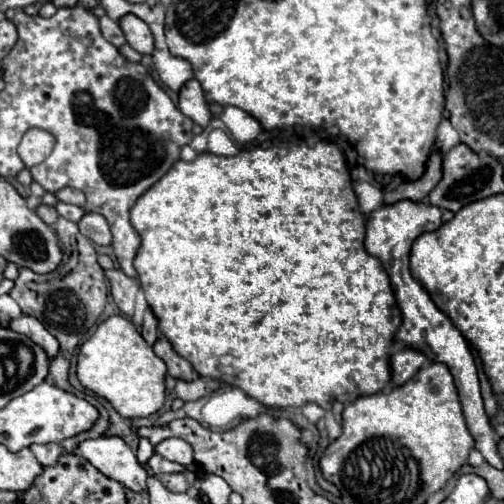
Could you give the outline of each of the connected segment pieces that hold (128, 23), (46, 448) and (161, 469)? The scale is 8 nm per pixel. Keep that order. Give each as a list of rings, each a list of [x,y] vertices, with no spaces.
[[[125,15],[119,21],[119,27],[123,27],[123,33],[127,35],[127,43],[139,51],[141,55],[151,55],[155,49],[155,39],[151,35],[151,29],[145,21],[141,21],[135,15]]]
[[[47,443],[47,445],[31,445],[31,451],[35,453],[37,461],[43,465],[43,467],[51,467],[57,463],[57,459],[63,455],[63,449],[61,445],[57,443]]]
[[[153,453],[153,457],[147,461],[147,467],[155,473],[155,475],[163,475],[163,473],[177,473],[183,471],[185,467],[179,463],[173,463],[169,459],[163,459],[159,453]]]

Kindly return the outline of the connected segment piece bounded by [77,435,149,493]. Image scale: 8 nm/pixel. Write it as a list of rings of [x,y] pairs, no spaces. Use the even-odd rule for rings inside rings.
[[[99,437],[83,441],[77,449],[103,475],[119,481],[127,489],[139,493],[147,489],[147,469],[137,461],[131,447],[121,437]]]

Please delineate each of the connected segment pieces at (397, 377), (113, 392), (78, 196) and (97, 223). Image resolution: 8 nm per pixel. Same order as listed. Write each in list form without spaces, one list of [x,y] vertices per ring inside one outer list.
[[[405,347],[391,355],[391,371],[393,371],[393,383],[403,385],[409,381],[423,365],[427,357],[421,351],[415,351],[411,347]]]
[[[113,315],[107,321],[103,321],[95,335],[87,339],[79,351],[79,361],[77,361],[77,379],[85,389],[91,389],[95,395],[107,399],[117,413],[123,417],[147,417],[157,413],[163,403],[165,403],[165,377],[167,377],[167,367],[163,359],[159,359],[153,351],[153,347],[141,337],[137,327],[123,315]]]
[[[63,189],[63,191],[57,191],[55,193],[57,195],[57,199],[59,201],[63,201],[63,203],[71,203],[71,205],[79,205],[79,207],[83,207],[85,205],[85,195],[83,195],[83,191],[77,191],[77,189]]]
[[[87,213],[77,225],[79,225],[79,231],[85,237],[89,237],[93,243],[97,243],[97,245],[111,245],[113,243],[109,223],[107,223],[107,219],[103,219],[103,215]]]

